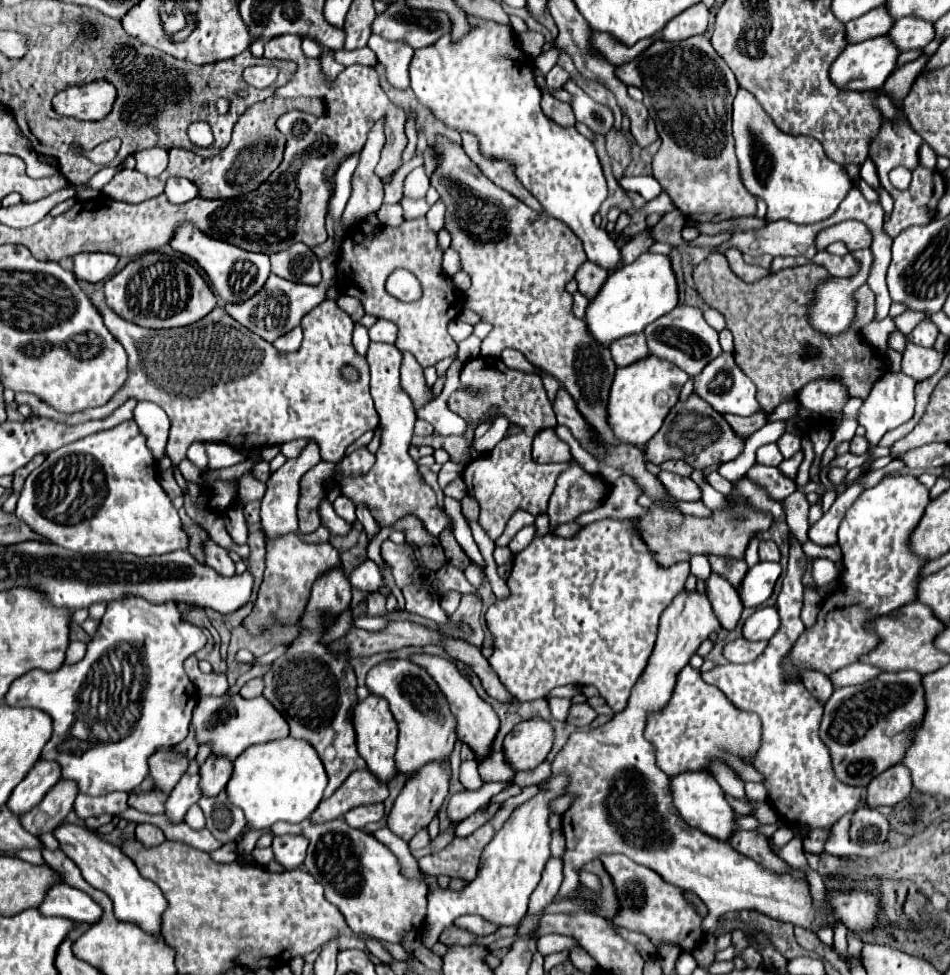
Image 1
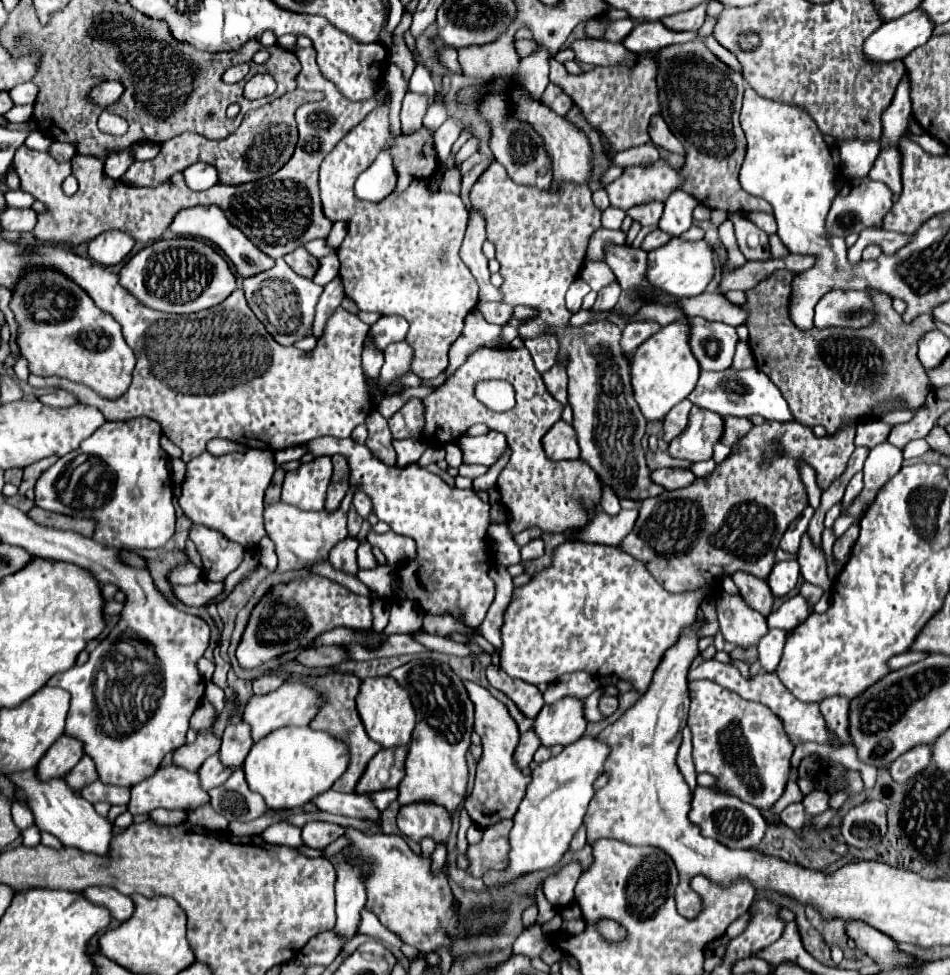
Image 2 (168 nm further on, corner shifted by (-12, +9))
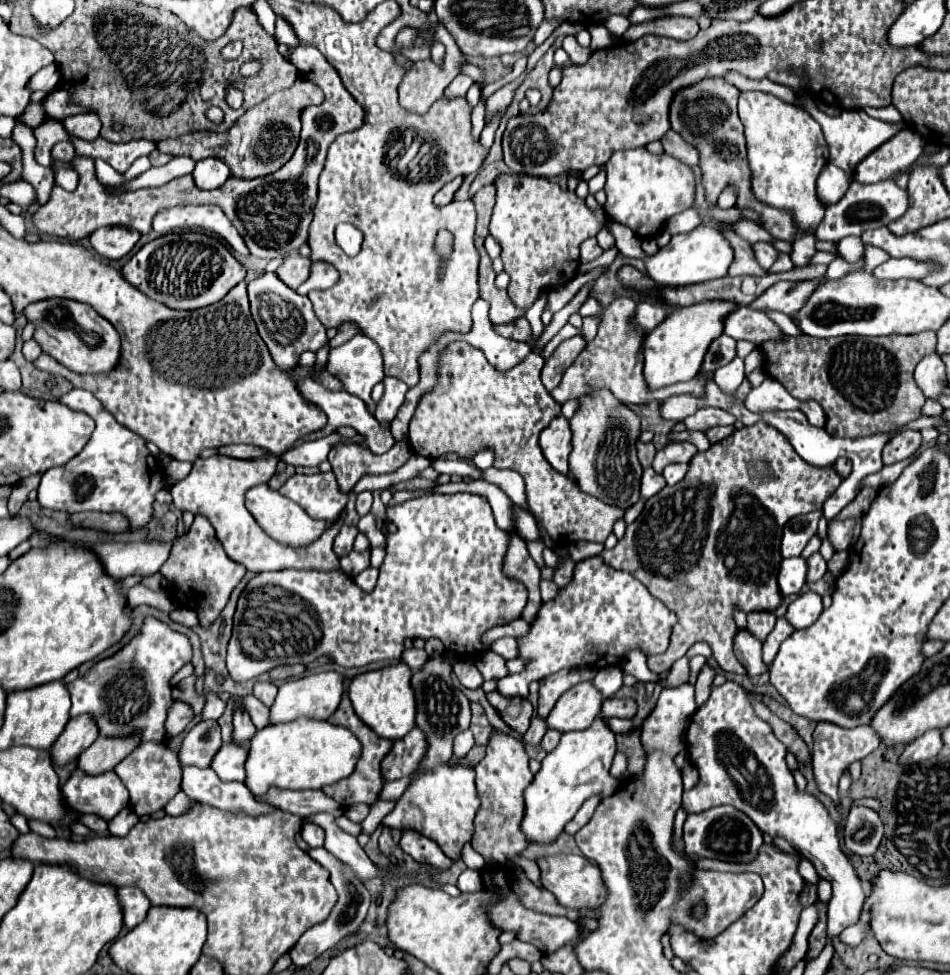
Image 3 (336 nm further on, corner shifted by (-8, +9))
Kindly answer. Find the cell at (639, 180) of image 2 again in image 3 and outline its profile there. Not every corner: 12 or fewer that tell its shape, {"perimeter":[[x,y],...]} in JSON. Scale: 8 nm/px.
{"perimeter":[[669,154],[605,164],[611,222],[651,240],[695,204],[695,174]]}

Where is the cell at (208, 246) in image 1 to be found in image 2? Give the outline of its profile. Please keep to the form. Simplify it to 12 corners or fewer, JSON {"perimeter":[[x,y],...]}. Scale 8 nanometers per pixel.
{"perimeter":[[217,206],[181,210],[171,232],[215,244],[249,278],[275,266]]}

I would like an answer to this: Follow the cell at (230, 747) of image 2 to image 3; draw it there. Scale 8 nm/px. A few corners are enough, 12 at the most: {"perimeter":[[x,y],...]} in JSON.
{"perimeter":[[237,706],[233,712],[233,738],[245,742],[253,738],[249,712]]}

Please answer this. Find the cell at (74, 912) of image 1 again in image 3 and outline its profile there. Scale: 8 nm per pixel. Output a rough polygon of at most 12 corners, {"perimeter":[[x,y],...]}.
{"perimeter":[[135,886],[121,888],[125,928],[147,918],[151,902]]}

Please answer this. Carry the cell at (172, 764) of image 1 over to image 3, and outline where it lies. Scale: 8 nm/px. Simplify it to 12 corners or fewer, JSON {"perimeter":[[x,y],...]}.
{"perimeter":[[213,720],[193,726],[179,750],[183,766],[207,768],[221,748]]}

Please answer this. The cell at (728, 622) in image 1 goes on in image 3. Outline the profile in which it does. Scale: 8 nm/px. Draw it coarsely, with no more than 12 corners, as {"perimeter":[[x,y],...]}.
{"perimeter":[[739,630],[735,654],[749,676],[769,672],[761,658],[761,642]]}

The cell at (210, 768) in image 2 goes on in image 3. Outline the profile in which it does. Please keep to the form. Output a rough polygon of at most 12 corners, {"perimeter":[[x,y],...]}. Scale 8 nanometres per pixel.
{"perimeter":[[223,744],[211,768],[225,782],[245,782],[247,750]]}

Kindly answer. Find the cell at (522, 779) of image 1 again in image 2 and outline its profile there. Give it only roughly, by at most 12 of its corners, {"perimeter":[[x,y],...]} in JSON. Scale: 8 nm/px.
{"perimeter":[[561,746],[545,748],[535,752],[533,762],[541,764],[553,756],[557,756]]}

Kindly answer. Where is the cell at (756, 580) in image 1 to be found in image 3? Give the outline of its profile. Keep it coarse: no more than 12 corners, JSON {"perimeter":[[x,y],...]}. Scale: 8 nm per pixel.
{"perimeter":[[783,560],[781,594],[797,594],[805,584],[807,560]]}

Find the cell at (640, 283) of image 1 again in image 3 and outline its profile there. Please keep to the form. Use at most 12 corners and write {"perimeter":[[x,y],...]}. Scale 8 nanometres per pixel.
{"perimeter":[[605,220],[619,252],[639,256],[663,286],[721,278],[733,248],[719,228],[675,234],[647,256],[625,226]]}

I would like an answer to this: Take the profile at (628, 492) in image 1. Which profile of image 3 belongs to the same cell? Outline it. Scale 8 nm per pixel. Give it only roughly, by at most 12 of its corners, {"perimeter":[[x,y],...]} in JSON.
{"perimeter":[[703,432],[671,434],[671,440],[689,440],[701,452],[711,446]]}

